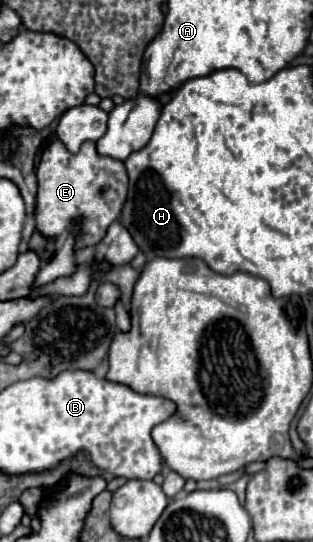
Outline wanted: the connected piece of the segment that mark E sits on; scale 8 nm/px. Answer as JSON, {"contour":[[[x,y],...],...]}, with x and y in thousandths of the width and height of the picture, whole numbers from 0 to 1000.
{"contour":[[[169,260],[131,286],[118,308],[118,423],[144,437],[188,437],[208,423],[246,426],[227,408],[272,400],[265,434],[246,445],[246,459],[265,452],[304,452],[329,441],[342,419],[380,400],[406,367],[406,315],[393,301],[367,301],[348,290],[323,290],[297,260],[272,260],[252,282],[227,286],[195,260]]]}

